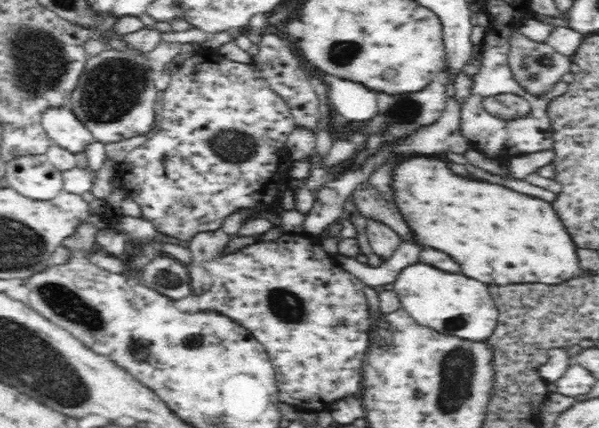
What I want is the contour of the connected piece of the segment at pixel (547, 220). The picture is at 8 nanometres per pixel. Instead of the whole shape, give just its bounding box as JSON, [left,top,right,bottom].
[396,157,582,286]

